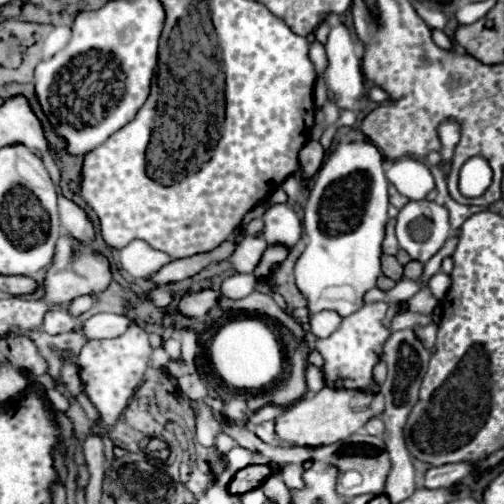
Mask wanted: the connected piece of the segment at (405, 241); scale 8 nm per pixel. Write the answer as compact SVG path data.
M409 201L397 215L397 241L411 259L425 263L449 237L449 211L435 201Z

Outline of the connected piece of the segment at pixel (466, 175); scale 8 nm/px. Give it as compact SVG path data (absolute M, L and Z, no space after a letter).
M471 157L459 173L459 189L465 197L479 197L491 185L491 167L483 157Z

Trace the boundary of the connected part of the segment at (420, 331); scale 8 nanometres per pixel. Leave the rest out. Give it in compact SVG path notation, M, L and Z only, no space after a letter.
M431 323L431 325L427 325L427 327L417 327L417 329L415 329L415 333L417 333L417 337L423 341L423 345L425 345L427 349L431 349L431 347L435 345L437 325L435 325L435 323Z

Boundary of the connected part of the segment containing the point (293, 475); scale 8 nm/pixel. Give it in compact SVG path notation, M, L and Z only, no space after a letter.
M281 465L279 475L285 481L287 487L291 487L293 491L297 491L297 487L301 487L301 475L303 475L303 465Z

